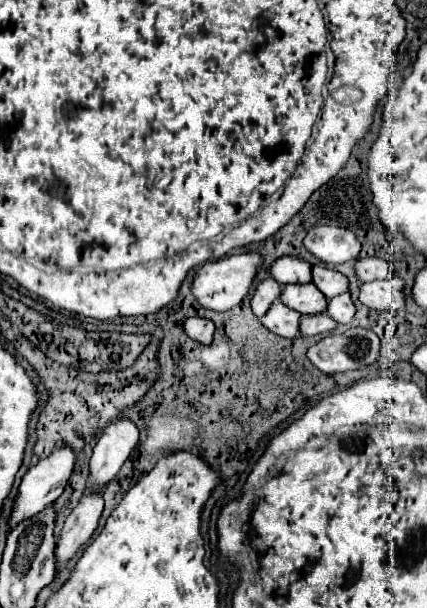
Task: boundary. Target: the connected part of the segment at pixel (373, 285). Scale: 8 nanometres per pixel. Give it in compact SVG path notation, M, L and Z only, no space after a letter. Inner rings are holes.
M396 276L388 280L374 280L360 286L358 300L370 310L402 310L404 308L404 282Z

